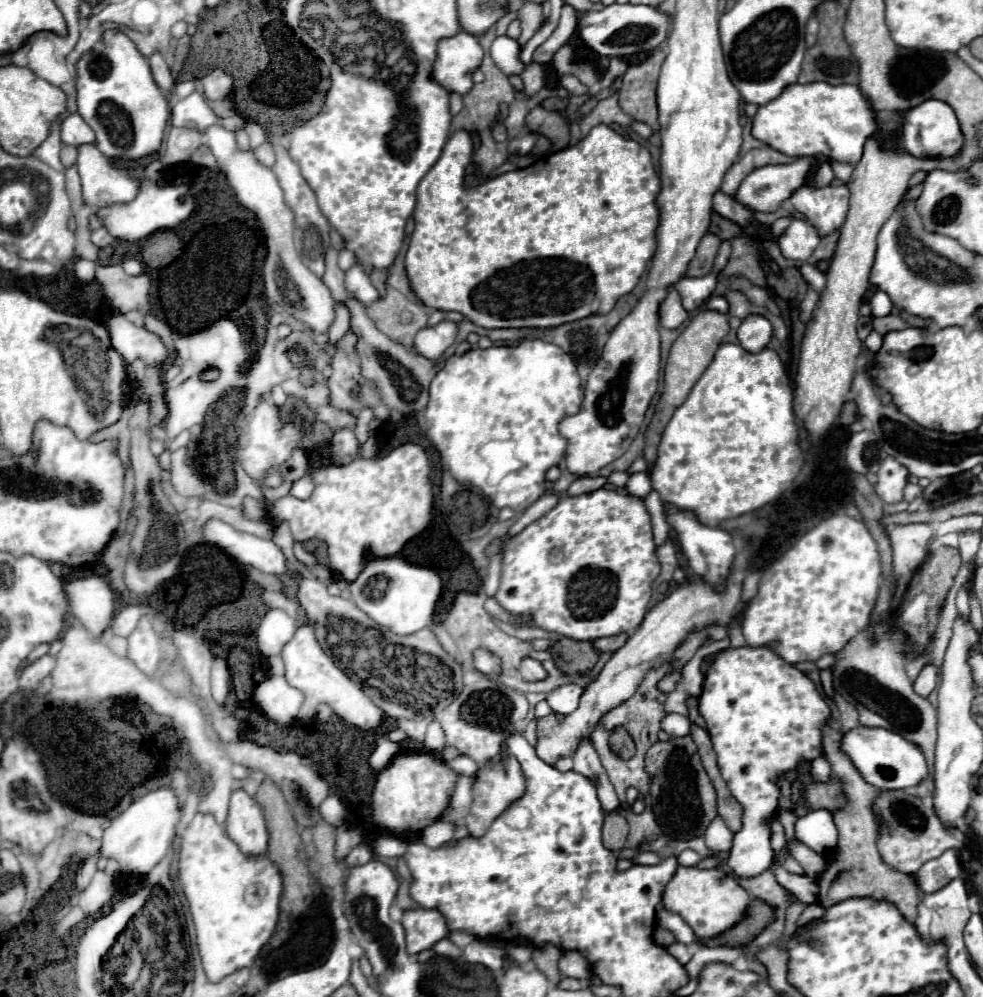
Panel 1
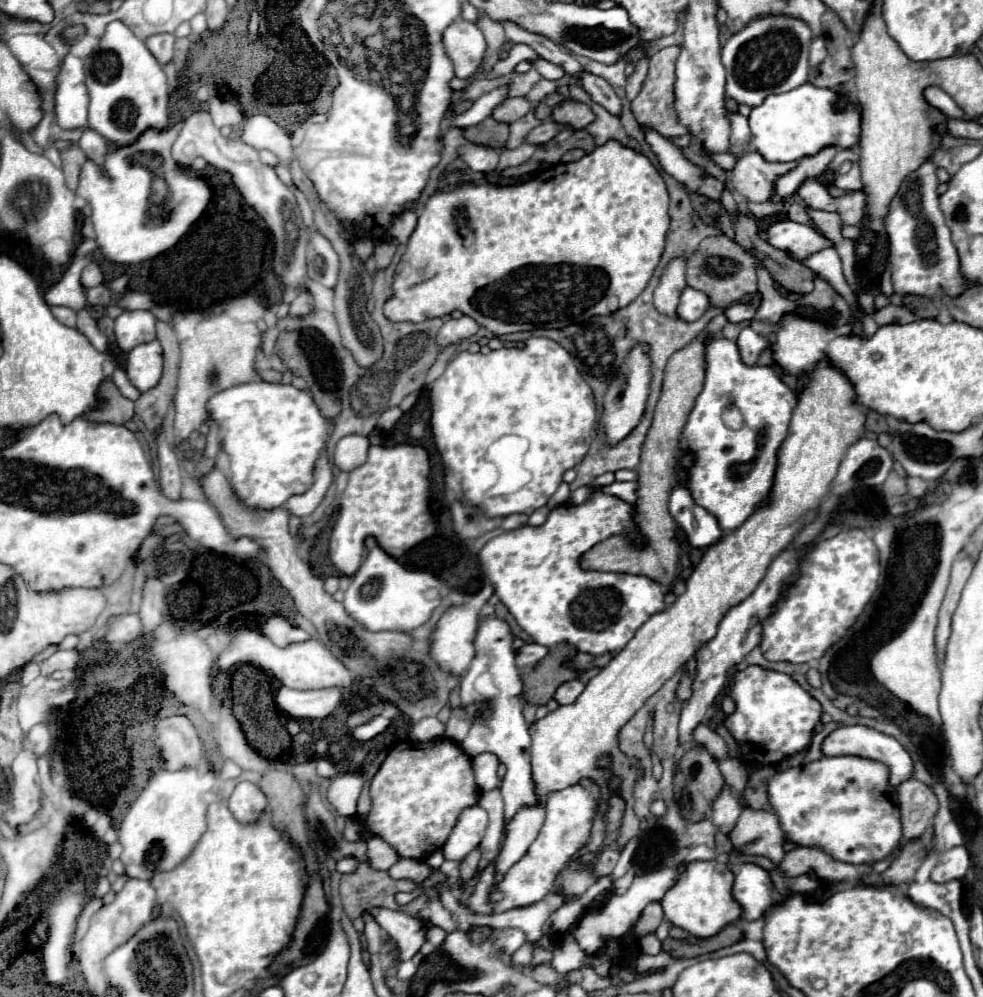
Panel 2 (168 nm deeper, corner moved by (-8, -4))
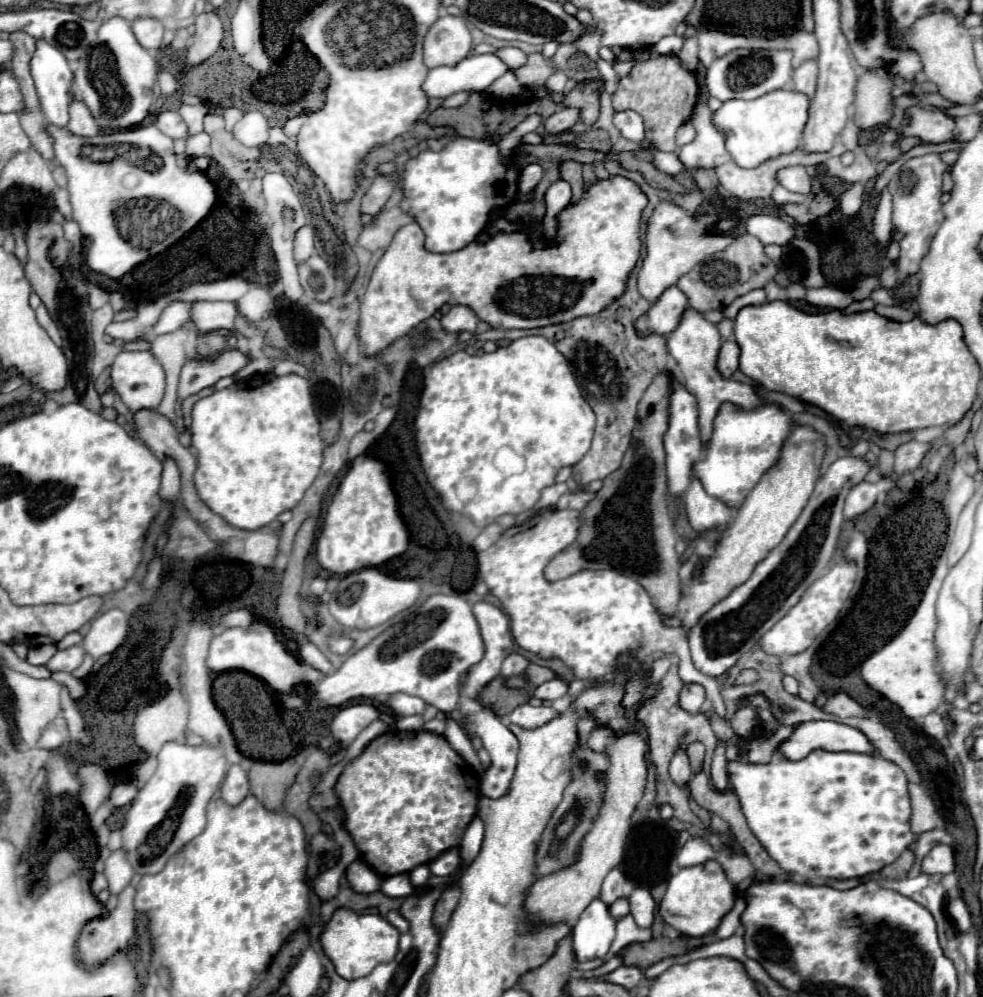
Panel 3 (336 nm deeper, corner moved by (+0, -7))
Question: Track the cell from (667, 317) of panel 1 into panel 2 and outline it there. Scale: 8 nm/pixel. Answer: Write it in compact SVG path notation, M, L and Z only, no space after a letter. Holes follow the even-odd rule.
M675 258L667 264L667 268L663 270L661 282L655 290L655 306L661 314L679 320L677 318L677 302L681 298L681 292L685 290L685 260Z

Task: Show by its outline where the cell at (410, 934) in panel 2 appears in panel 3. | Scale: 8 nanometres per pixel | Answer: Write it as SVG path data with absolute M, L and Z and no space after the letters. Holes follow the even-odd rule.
M341 907L333 913L329 923L323 925L319 943L323 947L323 953L335 965L337 975L349 981L357 977L367 977L377 965L393 961L399 943L399 931L381 915L357 913L353 909Z

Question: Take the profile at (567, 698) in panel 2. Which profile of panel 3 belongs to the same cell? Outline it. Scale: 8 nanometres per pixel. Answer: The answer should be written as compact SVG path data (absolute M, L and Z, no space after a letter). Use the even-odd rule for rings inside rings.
M549 679L543 685L533 689L533 697L541 699L541 701L555 701L559 697L563 697L567 693L567 683L563 683L561 679Z

